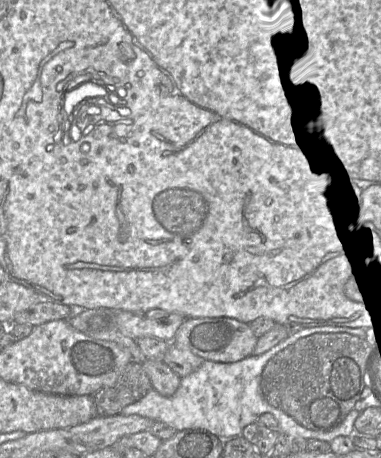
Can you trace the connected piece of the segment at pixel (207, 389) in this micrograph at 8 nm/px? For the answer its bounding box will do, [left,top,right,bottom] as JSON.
[121,327,364,440]

